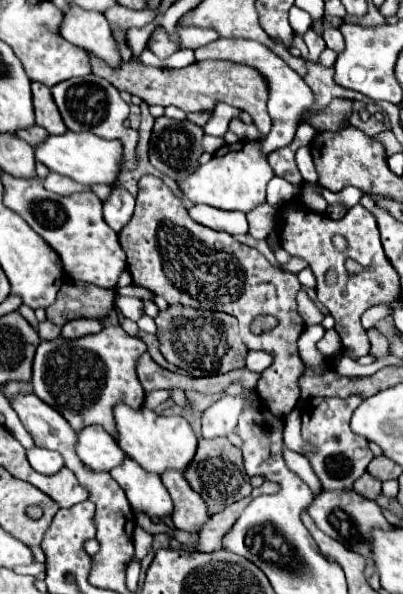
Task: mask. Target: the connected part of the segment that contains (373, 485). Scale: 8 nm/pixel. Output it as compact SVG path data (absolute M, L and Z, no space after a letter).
M365 472L359 480L355 480L353 490L355 490L355 492L359 492L361 496L365 496L365 498L375 500L375 498L377 498L377 494L381 494L381 482L379 482L377 478L371 478L371 474L367 474L367 472Z

